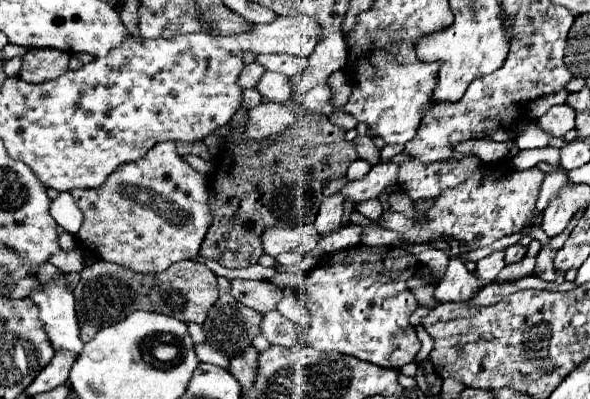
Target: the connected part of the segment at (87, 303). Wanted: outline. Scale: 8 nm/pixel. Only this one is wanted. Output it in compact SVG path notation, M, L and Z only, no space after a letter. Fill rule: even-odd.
M97 259L93 265L87 265L81 271L81 279L75 287L77 301L77 319L81 327L81 339L91 341L99 329L125 319L135 309L141 311L157 311L163 315L171 315L183 323L203 323L211 305L217 301L217 275L209 271L203 263L197 261L179 261L173 263L165 273L135 273L127 267L119 267L109 261ZM169 273L175 273L169 277Z

